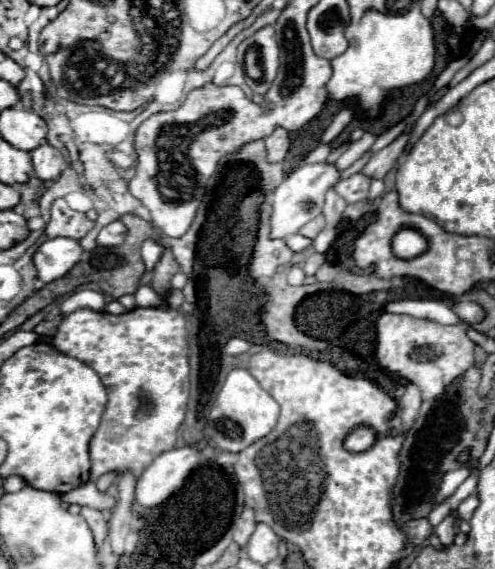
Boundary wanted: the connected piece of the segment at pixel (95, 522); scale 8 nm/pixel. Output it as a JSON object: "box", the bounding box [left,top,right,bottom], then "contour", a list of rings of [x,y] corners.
{"box":[81,506,107,548],"contour":[[[83,506],[83,508],[81,508],[81,514],[83,514],[83,518],[87,520],[87,524],[91,526],[93,536],[95,536],[95,542],[97,542],[97,546],[101,548],[103,538],[105,538],[105,534],[107,534],[107,520],[103,518],[103,512]]]}

